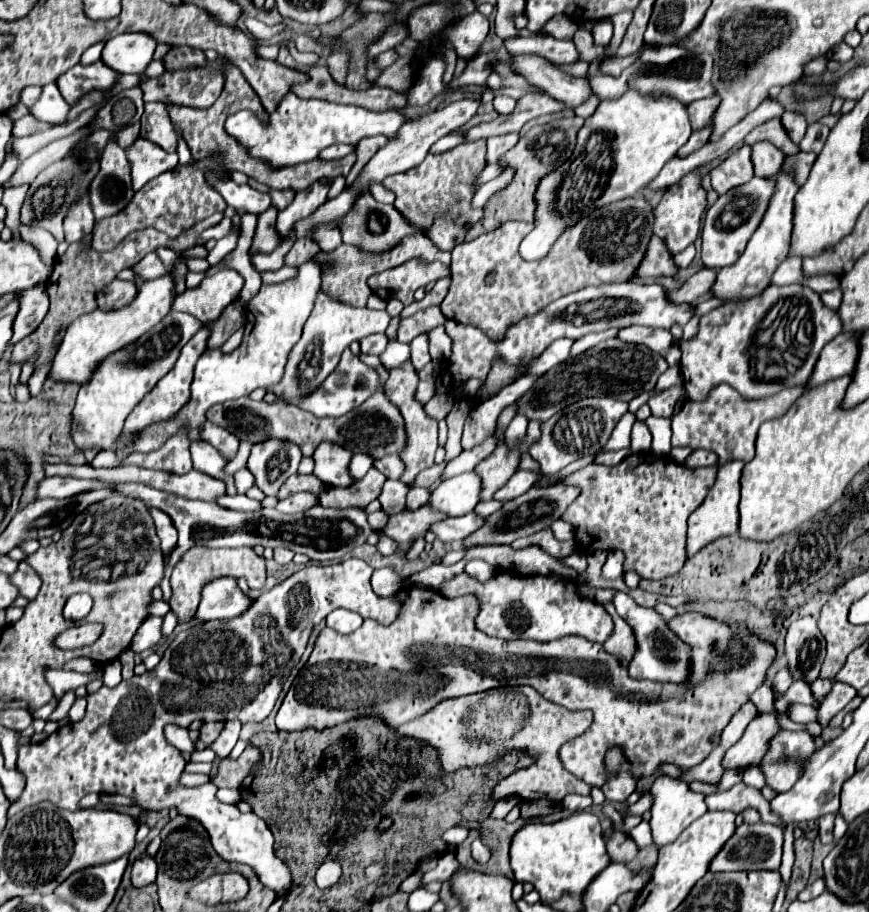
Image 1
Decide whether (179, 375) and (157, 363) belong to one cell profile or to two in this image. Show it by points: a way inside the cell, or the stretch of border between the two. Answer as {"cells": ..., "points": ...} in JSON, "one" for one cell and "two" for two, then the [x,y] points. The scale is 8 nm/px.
{"cells":"two","points":[[122,432],[130,412],[176,365],[180,352],[188,343],[188,340],[196,332],[203,329]]}

